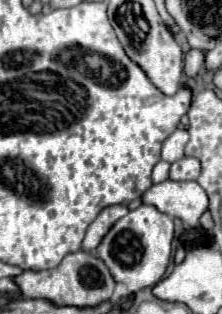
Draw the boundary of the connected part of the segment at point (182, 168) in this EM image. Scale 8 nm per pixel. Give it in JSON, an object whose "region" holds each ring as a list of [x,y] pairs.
{"region":[[[184,156],[182,160],[178,160],[170,166],[172,180],[196,180],[198,176],[200,176],[200,162],[196,158]]]}

